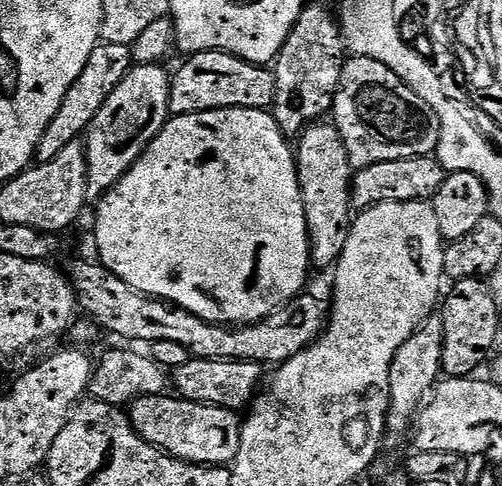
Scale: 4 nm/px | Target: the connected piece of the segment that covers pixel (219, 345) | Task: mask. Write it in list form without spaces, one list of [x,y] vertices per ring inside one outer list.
[[[79,258],[73,259],[74,262],[66,268],[66,275],[72,285],[72,291],[76,294],[79,307],[84,308],[89,317],[99,324],[105,333],[113,332],[116,336],[121,336],[121,341],[141,340],[144,346],[154,342],[178,342],[178,346],[186,346],[186,350],[198,360],[250,360],[254,364],[261,366],[279,366],[285,364],[295,355],[300,355],[309,348],[328,326],[330,308],[316,296],[301,294],[295,296],[290,303],[279,308],[274,314],[270,314],[259,324],[246,324],[243,326],[225,326],[223,324],[211,324],[194,314],[190,314],[186,309],[179,308],[177,304],[170,304],[166,300],[157,300],[155,296],[146,296],[144,293],[131,288],[118,274],[114,274],[103,264],[92,264]]]

